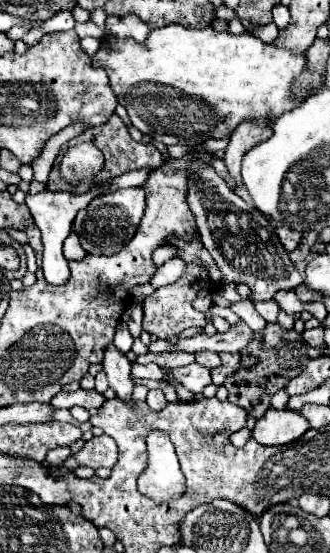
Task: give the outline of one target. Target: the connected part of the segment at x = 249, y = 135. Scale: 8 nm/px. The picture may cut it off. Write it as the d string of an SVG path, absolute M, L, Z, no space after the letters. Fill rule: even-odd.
M240 123L234 129L234 135L230 135L230 145L228 145L226 155L224 155L226 169L232 177L232 181L228 185L232 189L242 185L240 163L242 163L242 157L246 155L246 151L250 151L258 143L266 141L270 137L270 133L272 133L272 127L258 127L258 125L252 125L252 123Z

